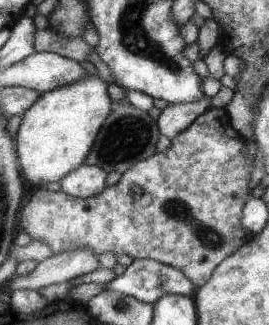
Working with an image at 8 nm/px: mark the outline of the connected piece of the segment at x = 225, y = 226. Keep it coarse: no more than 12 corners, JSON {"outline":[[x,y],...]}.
{"outline":[[209,107],[104,192],[37,189],[20,228],[177,268],[249,235],[252,159]]}

